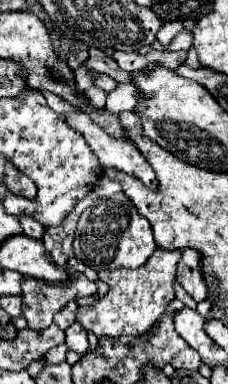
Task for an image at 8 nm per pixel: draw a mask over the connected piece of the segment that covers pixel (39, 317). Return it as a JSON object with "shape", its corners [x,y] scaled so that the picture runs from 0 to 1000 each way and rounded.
{"shape":[[[298,701],[298,711],[316,716],[316,737],[307,742],[202,742],[167,727],[123,727],[96,737],[96,820],[123,836],[132,857],[202,857],[211,846],[228,846],[228,826],[254,805],[272,805],[298,784],[325,784],[342,773],[386,773],[421,763],[421,737],[395,732],[386,721],[325,711]]]}

